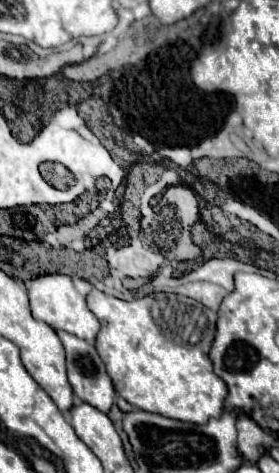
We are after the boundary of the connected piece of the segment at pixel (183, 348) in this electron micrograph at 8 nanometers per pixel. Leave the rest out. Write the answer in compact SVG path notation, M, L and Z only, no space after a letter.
M93 290L87 296L89 310L99 318L101 332L97 334L97 352L113 378L115 392L139 410L161 414L173 420L189 424L205 424L209 418L219 418L225 408L225 398L229 394L225 382L213 372L213 362L209 350L217 332L217 314L191 298L179 294L149 294L141 300L119 300Z

